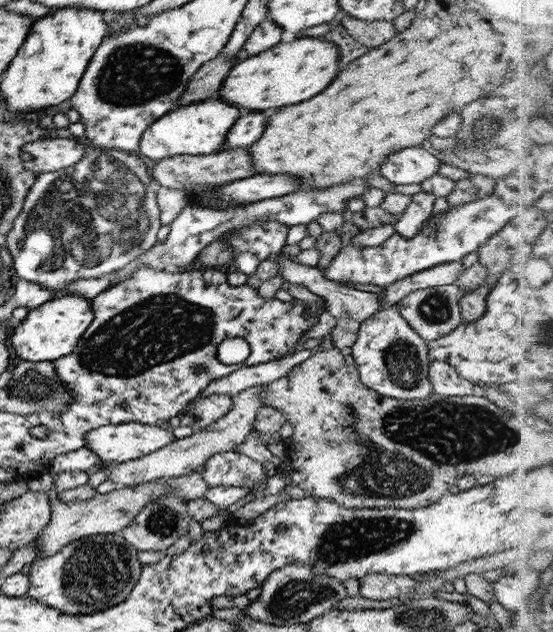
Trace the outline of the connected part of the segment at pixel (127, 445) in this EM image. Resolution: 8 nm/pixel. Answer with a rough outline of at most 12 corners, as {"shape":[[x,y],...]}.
{"shape":[[135,421],[102,425],[84,447],[101,465],[167,446],[171,432]]}

